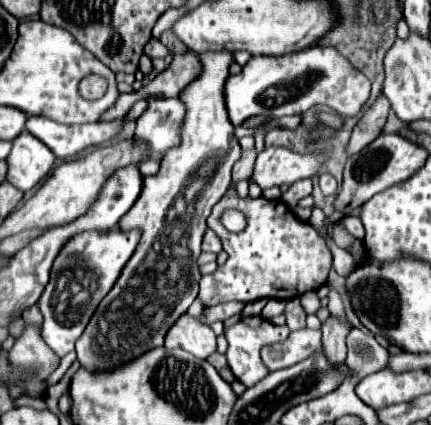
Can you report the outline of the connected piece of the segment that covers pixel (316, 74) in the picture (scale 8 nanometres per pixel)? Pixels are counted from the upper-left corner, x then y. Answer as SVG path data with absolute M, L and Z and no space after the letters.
M310 46L308 50L300 50L294 54L284 54L282 58L250 58L238 76L230 76L224 84L224 102L228 110L228 118L234 126L242 124L250 116L266 116L266 118L282 118L292 114L304 114L312 106L328 106L340 116L356 116L360 108L366 104L370 96L370 80L354 70L346 58L342 58L334 48Z

